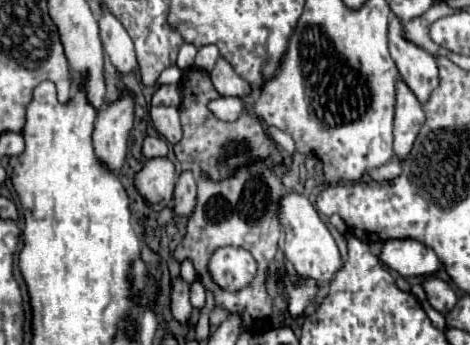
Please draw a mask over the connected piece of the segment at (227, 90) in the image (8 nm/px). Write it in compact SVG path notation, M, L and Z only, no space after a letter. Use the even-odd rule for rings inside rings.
M218 58L218 62L216 62L214 70L210 72L210 76L212 76L214 88L216 88L222 96L246 98L246 96L250 96L250 92L252 92L252 88L248 86L248 82L244 82L244 78L240 78L224 58Z

